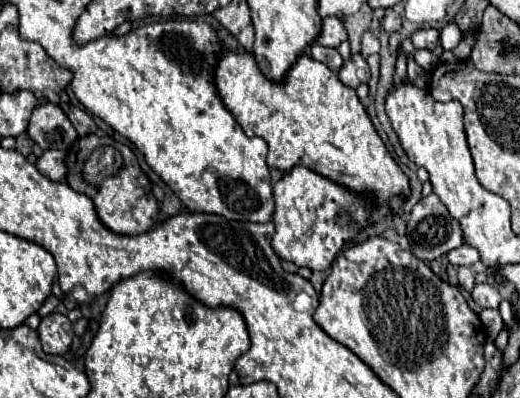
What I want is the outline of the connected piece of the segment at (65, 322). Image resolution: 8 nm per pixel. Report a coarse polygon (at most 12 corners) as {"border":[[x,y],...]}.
{"border":[[50,313],[38,325],[44,353],[64,355],[72,321]]}

